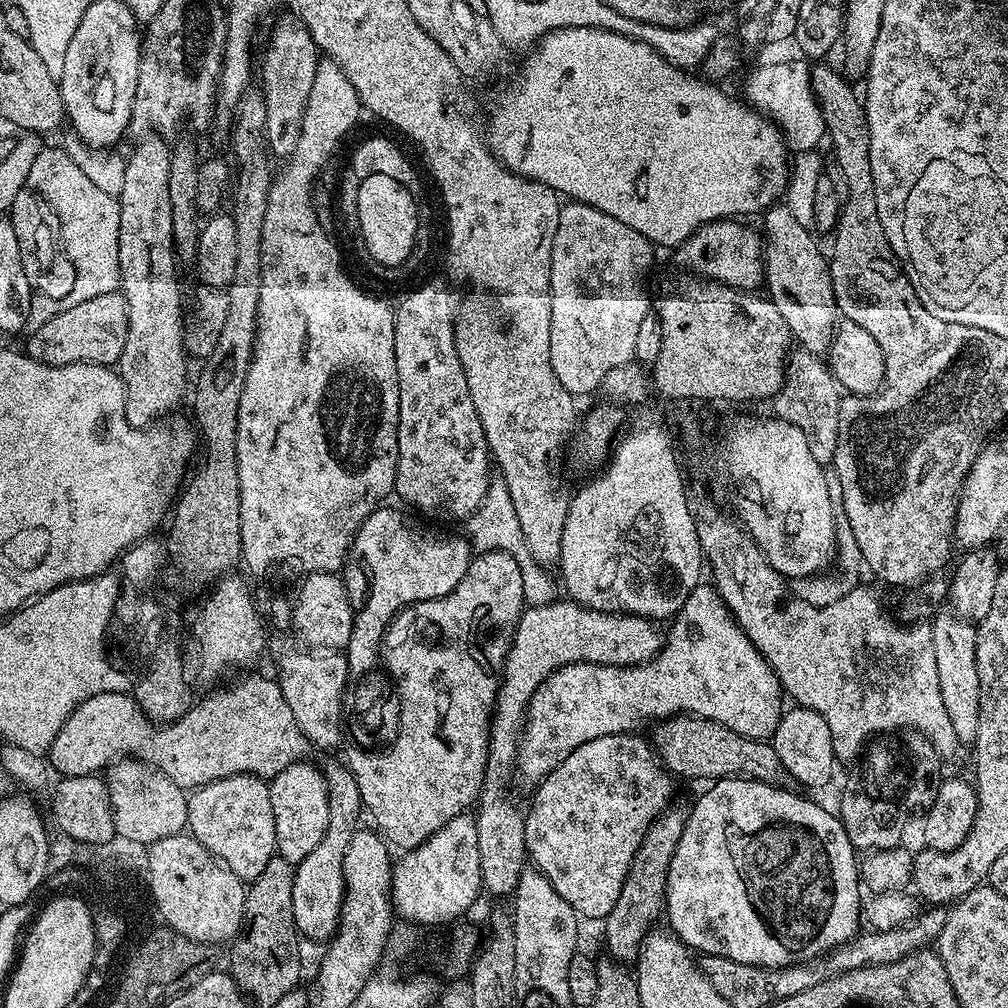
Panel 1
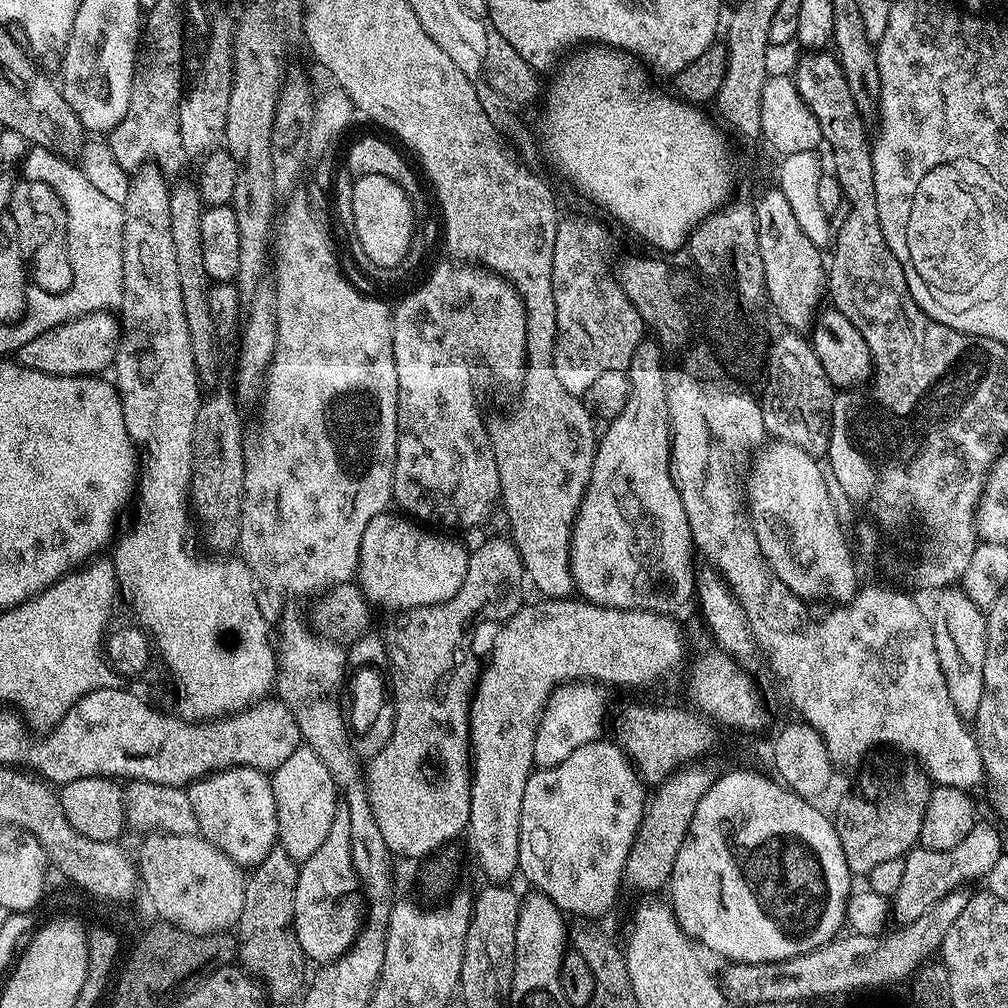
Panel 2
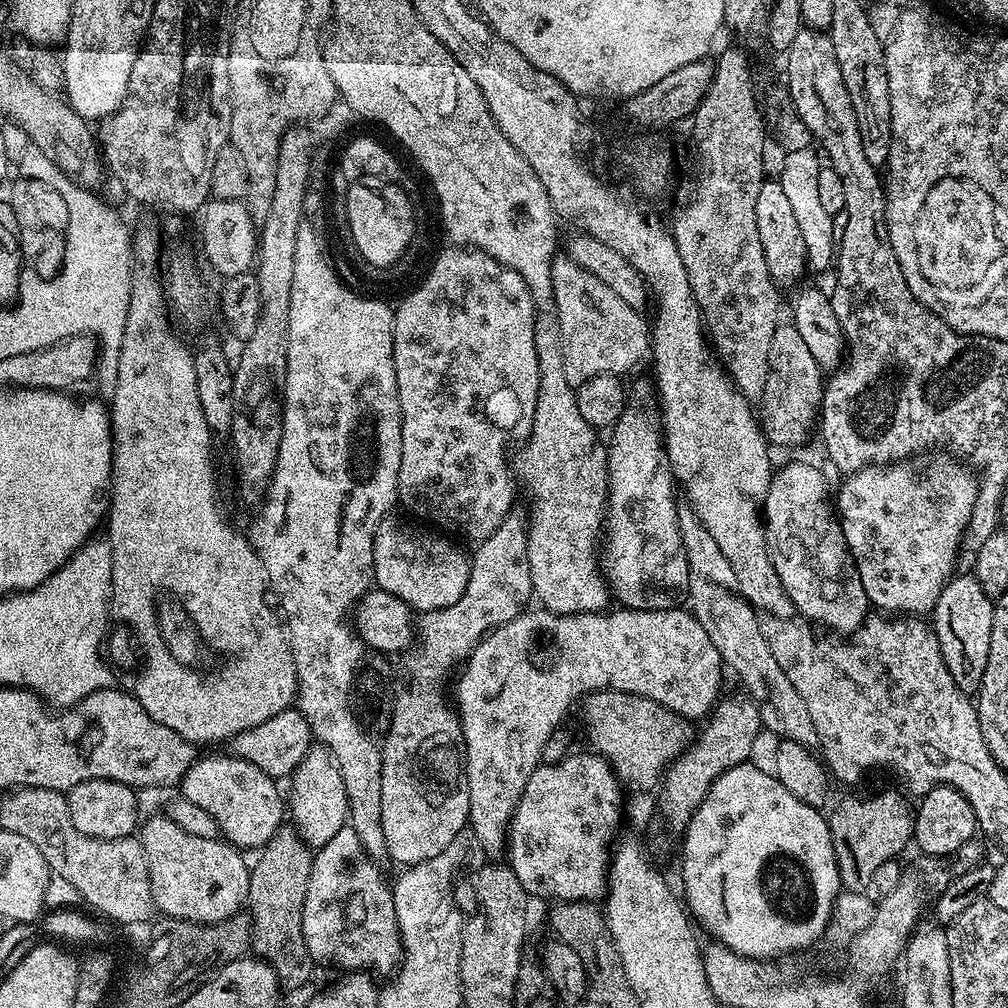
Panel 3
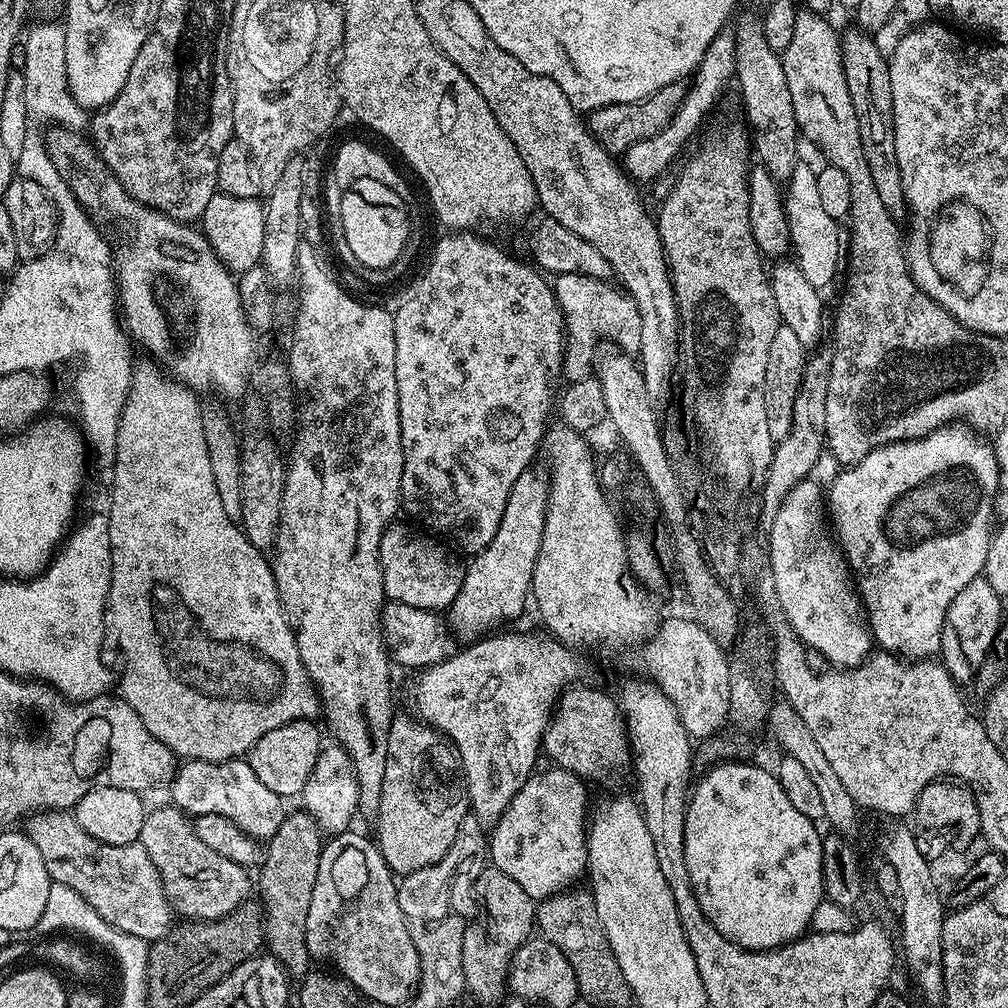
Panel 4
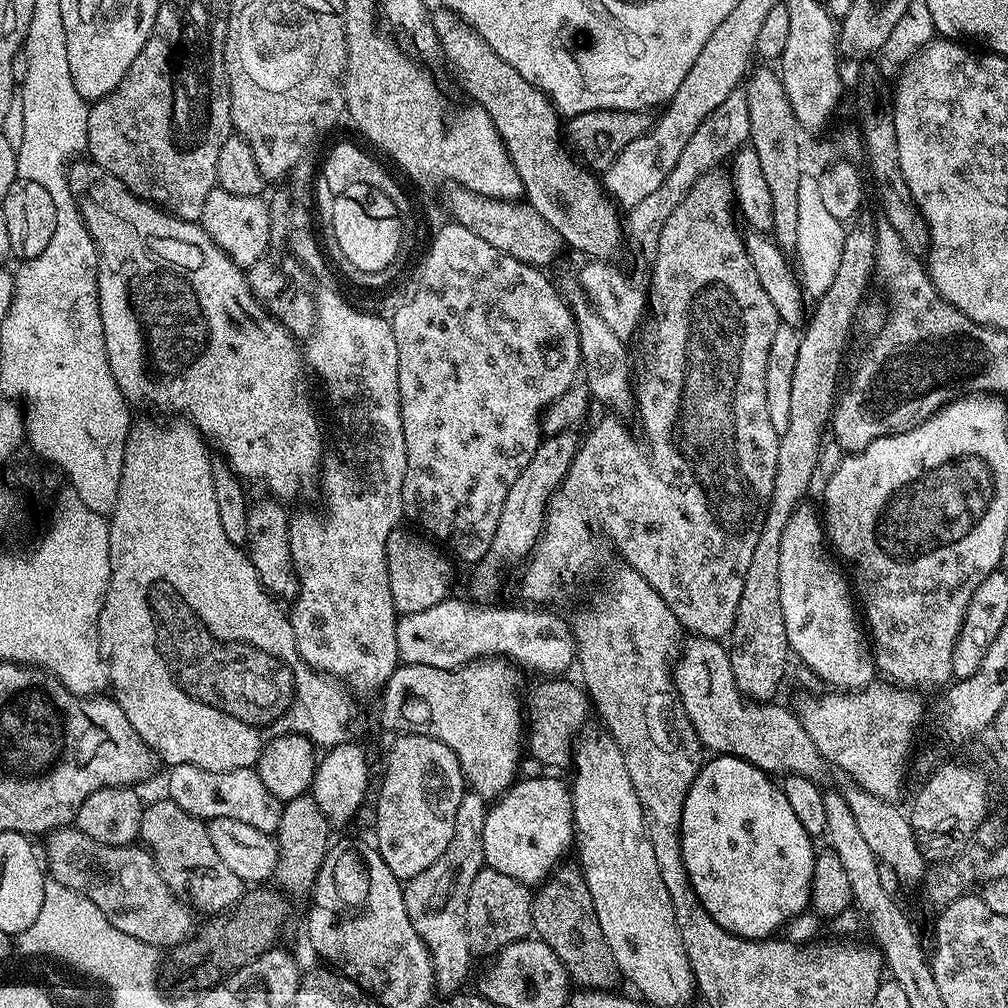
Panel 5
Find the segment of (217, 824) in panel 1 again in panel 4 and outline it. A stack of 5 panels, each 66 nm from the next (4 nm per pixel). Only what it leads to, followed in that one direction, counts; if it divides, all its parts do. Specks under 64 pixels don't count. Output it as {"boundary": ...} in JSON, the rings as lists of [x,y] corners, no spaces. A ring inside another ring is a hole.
{"boundary":[[[244,758],[217,764],[205,760],[184,760],[176,769],[176,777],[171,782],[170,791],[171,803],[181,812],[193,817],[222,814],[222,818],[230,818],[234,826],[241,828],[257,842],[268,841],[274,830],[282,826],[286,815],[284,800],[279,796],[279,791],[263,784]]]}

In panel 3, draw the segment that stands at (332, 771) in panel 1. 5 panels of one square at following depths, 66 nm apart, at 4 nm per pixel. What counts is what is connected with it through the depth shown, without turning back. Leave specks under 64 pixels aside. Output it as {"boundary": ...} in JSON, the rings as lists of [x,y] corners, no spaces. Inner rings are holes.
{"boundary":[[[351,826],[338,830],[338,834],[334,834],[326,846],[315,849],[302,906],[302,934],[306,938],[306,950],[317,965],[333,964],[348,972],[367,970],[383,978],[391,977],[399,969],[404,947],[400,941],[398,918],[394,914],[392,890],[389,881],[380,877],[380,868],[381,865],[366,854],[362,842],[358,842],[358,834],[354,834]]]}

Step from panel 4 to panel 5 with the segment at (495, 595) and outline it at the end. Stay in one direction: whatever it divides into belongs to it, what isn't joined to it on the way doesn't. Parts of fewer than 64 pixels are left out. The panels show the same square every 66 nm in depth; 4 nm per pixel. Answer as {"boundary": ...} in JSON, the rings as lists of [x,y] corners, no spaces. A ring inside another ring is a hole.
{"boundary":[[[575,431],[559,432],[553,436],[544,436],[538,450],[534,450],[534,458],[526,462],[526,470],[518,474],[514,486],[506,494],[506,502],[502,502],[502,514],[498,517],[498,530],[494,530],[494,538],[490,542],[490,550],[483,560],[475,565],[472,576],[472,592],[477,601],[488,602],[500,588],[500,571],[507,564],[519,565],[527,557],[532,548],[540,540],[544,530],[544,516],[548,513],[548,503],[566,478],[570,466],[576,457],[576,449],[582,440]]]}

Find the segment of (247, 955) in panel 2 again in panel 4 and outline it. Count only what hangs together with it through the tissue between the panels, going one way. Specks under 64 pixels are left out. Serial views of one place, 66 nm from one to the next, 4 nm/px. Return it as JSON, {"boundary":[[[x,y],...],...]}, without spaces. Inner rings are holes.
{"boundary":[[[289,811],[282,826],[266,841],[259,865],[258,899],[264,906],[264,943],[292,978],[307,976],[313,963],[306,946],[306,914],[310,914],[310,898],[314,898],[321,847],[322,833],[311,814]]]}

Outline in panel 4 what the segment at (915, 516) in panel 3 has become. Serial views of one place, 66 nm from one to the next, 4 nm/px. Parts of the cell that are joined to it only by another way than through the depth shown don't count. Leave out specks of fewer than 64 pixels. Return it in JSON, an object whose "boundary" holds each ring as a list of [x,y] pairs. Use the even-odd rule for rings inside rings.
{"boundary":[[[953,422],[934,430],[917,440],[899,440],[876,448],[866,458],[857,464],[849,464],[836,476],[836,481],[826,488],[826,512],[830,517],[831,527],[834,529],[838,547],[844,553],[844,558],[852,569],[855,587],[864,601],[864,611],[868,618],[868,627],[872,629],[872,639],[883,651],[892,653],[909,662],[927,660],[935,657],[940,650],[942,630],[946,610],[950,610],[950,602],[958,598],[962,586],[974,582],[974,578],[982,575],[986,566],[986,558],[990,550],[992,533],[994,531],[994,517],[996,516],[996,495],[1000,492],[1000,467],[991,443],[987,439],[978,438],[975,428],[969,428],[963,422]]]}

